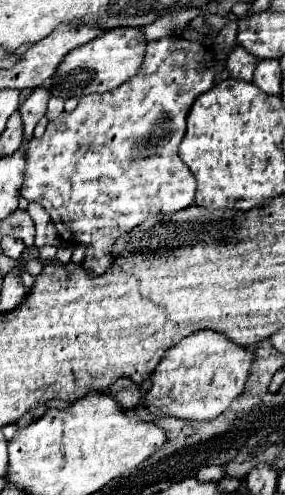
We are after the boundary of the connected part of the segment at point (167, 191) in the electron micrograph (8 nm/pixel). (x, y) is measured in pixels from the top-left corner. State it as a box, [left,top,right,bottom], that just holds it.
[20,36,226,276]

